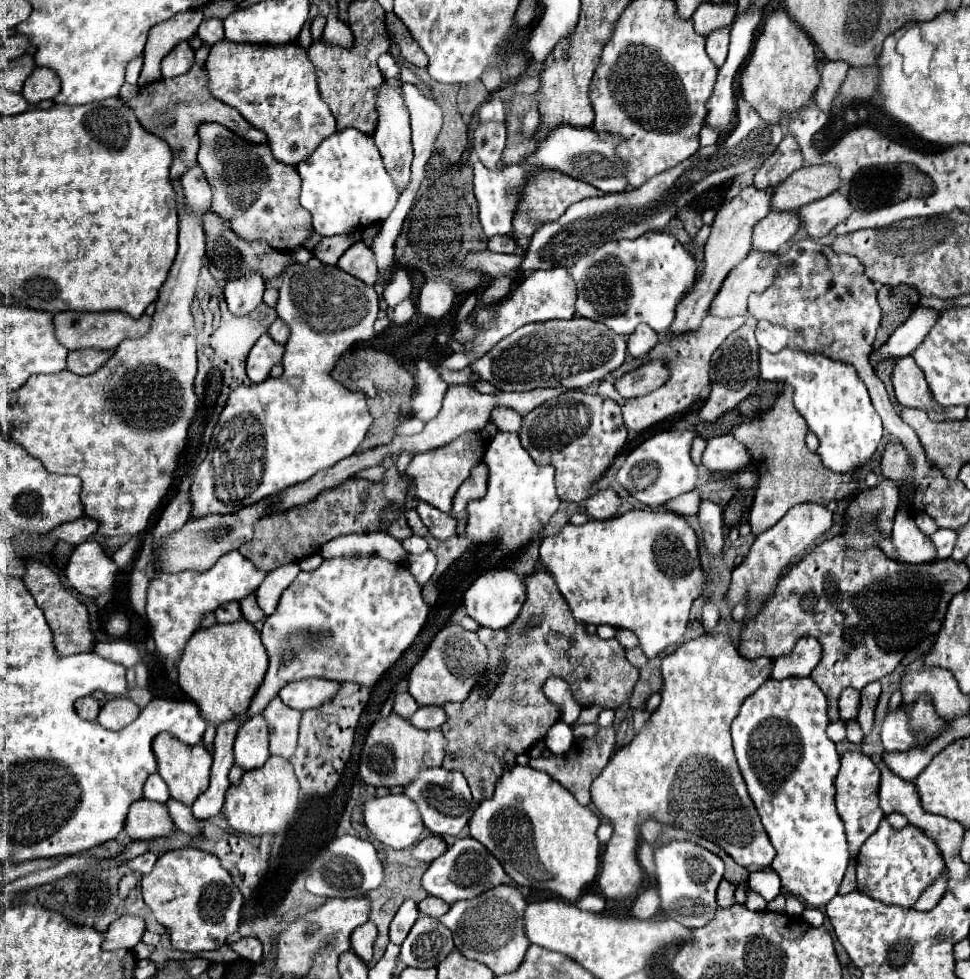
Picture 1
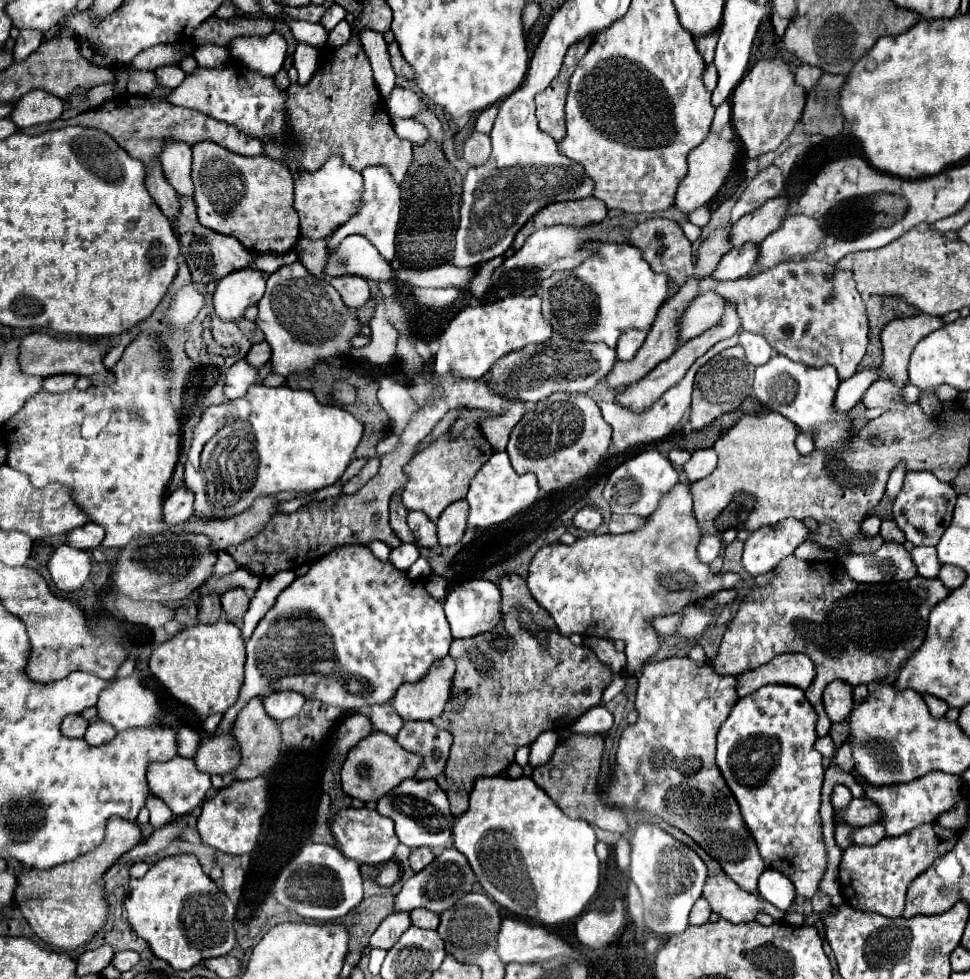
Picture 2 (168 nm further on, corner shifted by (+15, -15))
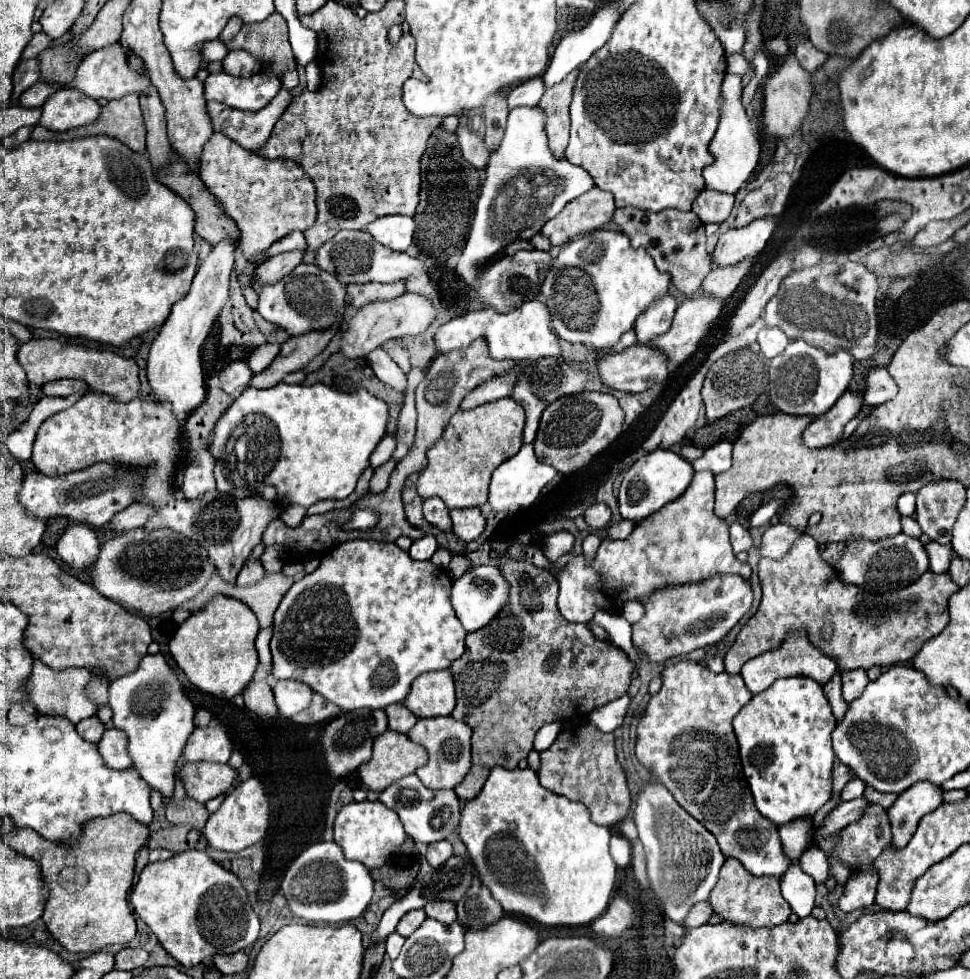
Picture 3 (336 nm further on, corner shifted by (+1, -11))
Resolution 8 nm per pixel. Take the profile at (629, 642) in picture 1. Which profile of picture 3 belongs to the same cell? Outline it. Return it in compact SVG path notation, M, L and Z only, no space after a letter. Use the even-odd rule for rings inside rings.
M734 574L714 576L696 584L670 586L656 592L650 600L644 602L644 618L632 624L632 644L634 648L646 652L652 662L662 662L678 654L688 654L696 648L720 642L750 610L750 606L750 582Z

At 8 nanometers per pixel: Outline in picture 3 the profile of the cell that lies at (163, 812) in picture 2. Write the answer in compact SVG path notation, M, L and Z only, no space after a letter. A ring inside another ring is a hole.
M146 654L132 674L110 682L108 706L114 712L114 726L128 734L128 754L134 768L150 788L158 790L164 798L172 796L178 756L194 732L194 706L184 696L176 670L168 666L162 654Z

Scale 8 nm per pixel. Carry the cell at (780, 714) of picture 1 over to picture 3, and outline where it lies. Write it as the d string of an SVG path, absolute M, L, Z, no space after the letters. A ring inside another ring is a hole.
M804 676L776 680L768 690L752 696L752 700L736 714L734 732L740 746L742 770L754 794L756 808L764 818L776 826L784 826L794 820L812 820L814 814L830 800L834 768L830 734L834 728L836 720L826 696L822 694L822 686Z

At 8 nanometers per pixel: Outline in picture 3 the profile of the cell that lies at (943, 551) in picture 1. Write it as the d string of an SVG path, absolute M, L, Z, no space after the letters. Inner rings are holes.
M928 542L926 552L928 552L928 558L930 558L930 570L932 572L936 572L936 574L948 572L948 566L950 566L950 560L952 560L950 544L942 546L938 542Z

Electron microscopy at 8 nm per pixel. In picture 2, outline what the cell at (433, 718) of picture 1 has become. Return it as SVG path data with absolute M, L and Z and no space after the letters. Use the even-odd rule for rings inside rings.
M406 722L396 736L396 742L404 750L416 752L424 758L422 766L416 770L418 780L436 778L444 772L452 746L450 732L438 730L432 722Z

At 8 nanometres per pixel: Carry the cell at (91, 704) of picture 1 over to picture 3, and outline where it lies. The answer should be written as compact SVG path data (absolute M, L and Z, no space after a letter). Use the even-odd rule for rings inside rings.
M90 716L90 718L82 720L82 722L78 722L76 724L76 730L78 730L78 734L84 740L96 744L102 738L102 734L104 734L104 724L98 720L98 716Z

